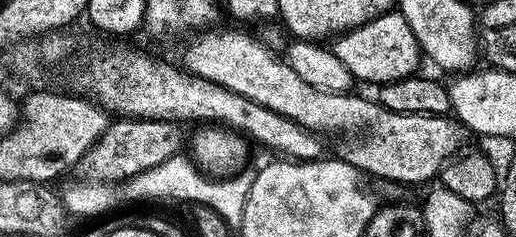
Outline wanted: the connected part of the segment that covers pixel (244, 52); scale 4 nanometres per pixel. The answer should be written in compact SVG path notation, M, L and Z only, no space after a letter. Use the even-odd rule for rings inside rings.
M212 30L200 32L196 39L184 50L183 69L189 74L197 74L200 78L210 80L214 84L222 84L222 88L230 88L230 92L238 92L238 96L246 96L298 124L302 128L313 130L315 134L327 136L337 134L344 138L343 161L349 162L361 175L373 174L376 178L385 178L388 182L428 182L439 175L445 162L465 145L466 130L460 122L439 114L403 114L390 112L379 101L359 98L356 92L347 94L331 94L322 86L306 84L294 68L288 66L283 57L276 58L272 50L267 50L256 38L248 34L239 34L236 30Z

